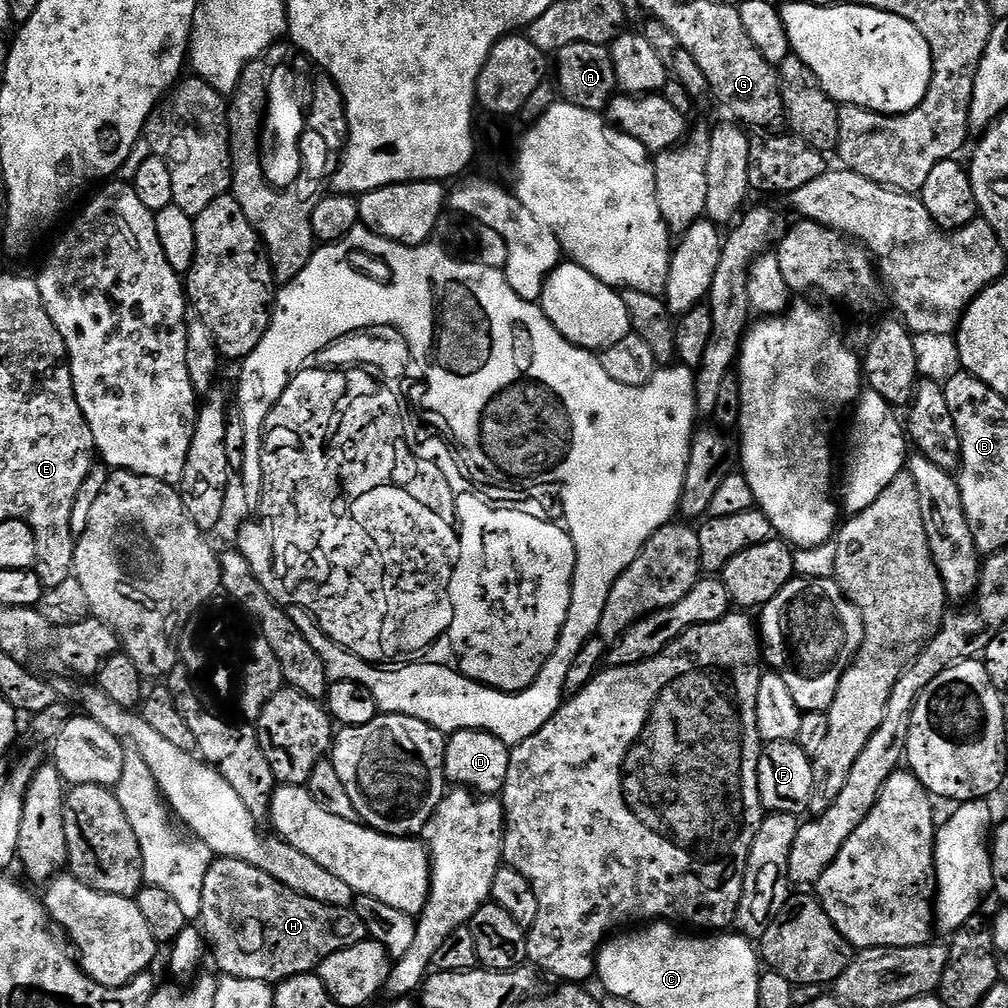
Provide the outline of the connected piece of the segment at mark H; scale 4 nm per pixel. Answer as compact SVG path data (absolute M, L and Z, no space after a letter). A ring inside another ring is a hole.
M223 858L213 859L205 876L198 927L224 976L265 982L311 973L330 954L369 939L352 908L314 902L246 862Z

